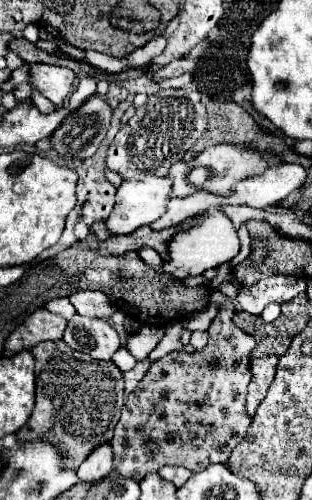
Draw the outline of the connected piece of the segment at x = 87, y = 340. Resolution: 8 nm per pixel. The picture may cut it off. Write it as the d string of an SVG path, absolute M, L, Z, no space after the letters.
M79 314L69 320L63 340L77 352L85 352L97 360L111 360L111 356L121 346L119 334L109 322L101 318L85 318Z

